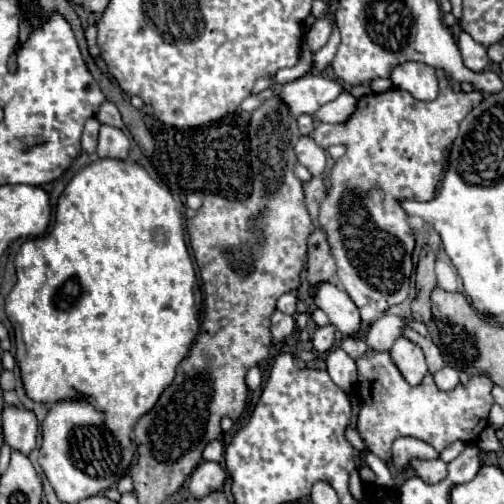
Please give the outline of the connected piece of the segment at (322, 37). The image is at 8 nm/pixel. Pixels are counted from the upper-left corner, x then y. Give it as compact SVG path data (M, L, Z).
M328 12L322 18L316 18L316 22L312 24L312 28L308 32L308 48L312 52L316 52L318 48L322 48L328 42L330 34L332 34L332 14Z

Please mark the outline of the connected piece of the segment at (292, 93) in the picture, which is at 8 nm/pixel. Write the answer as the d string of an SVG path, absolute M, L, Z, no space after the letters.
M306 74L294 82L288 82L280 90L280 98L288 104L294 116L314 114L322 104L336 100L346 88L338 80L326 76Z

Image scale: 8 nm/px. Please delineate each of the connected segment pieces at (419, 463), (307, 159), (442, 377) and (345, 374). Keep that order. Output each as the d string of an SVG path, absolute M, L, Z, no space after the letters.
M436 458L436 460L412 460L410 466L428 484L442 482L448 476L448 470L446 470L448 464L442 462L440 458Z
M302 136L294 146L298 162L308 168L312 176L320 176L326 168L326 150L320 148L310 136Z
M440 368L440 372L434 372L434 382L440 390L452 390L456 388L460 382L458 382L458 372L454 368Z
M334 348L328 352L326 356L326 366L328 366L328 374L332 378L332 382L344 390L346 394L354 392L356 388L356 362L342 350L342 348Z

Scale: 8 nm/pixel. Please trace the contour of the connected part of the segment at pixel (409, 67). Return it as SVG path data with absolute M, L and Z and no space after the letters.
M398 64L390 76L392 86L410 92L416 100L434 100L438 96L436 70L428 64Z

